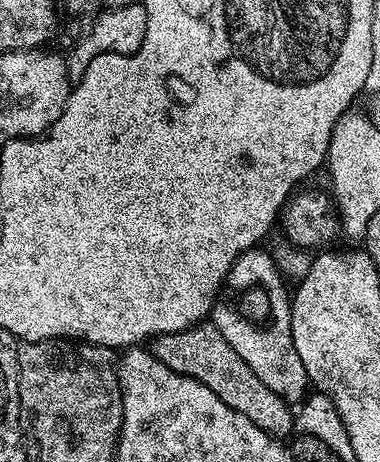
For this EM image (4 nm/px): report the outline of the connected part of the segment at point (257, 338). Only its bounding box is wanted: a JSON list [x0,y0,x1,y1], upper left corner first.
[215,318,310,402]

